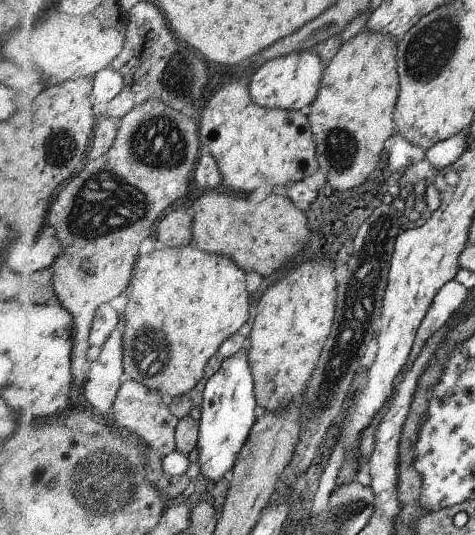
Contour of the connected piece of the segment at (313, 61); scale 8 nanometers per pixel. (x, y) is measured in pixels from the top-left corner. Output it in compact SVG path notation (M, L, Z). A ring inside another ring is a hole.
M317 50L304 51L270 60L264 67L256 70L250 79L253 99L263 107L287 111L300 111L310 106L317 98L325 64L320 61Z

